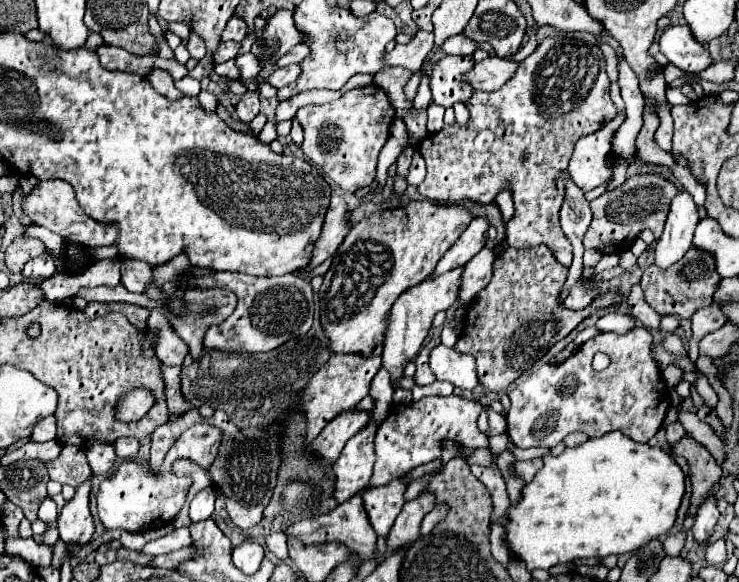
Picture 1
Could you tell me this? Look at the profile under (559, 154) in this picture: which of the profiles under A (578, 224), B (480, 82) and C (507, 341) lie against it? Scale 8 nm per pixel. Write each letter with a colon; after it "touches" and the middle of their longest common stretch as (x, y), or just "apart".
A: touches (560, 222)
B: touches (501, 85)
C: touches (549, 250)

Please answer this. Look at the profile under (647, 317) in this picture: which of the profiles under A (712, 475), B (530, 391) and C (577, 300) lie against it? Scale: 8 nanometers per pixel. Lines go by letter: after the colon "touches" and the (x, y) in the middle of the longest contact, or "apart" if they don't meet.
A: apart
B: touches (644, 327)
C: apart

